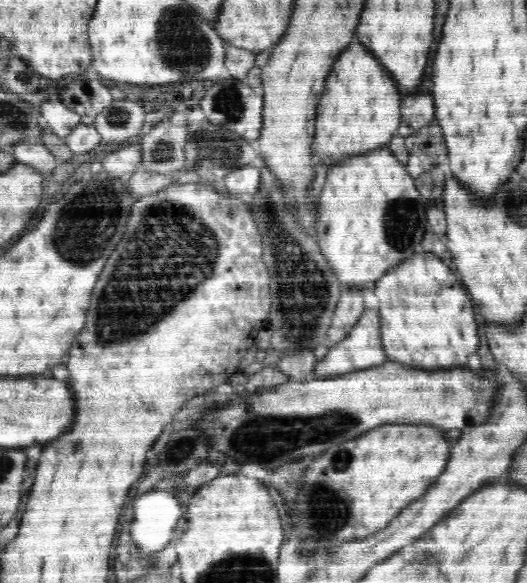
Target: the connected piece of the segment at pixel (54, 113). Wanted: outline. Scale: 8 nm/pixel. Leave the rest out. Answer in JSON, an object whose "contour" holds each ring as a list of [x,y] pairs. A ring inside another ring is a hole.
{"contour":[[[52,93],[38,108],[48,127],[57,136],[65,138],[81,122],[81,115],[60,102],[57,93]]]}

